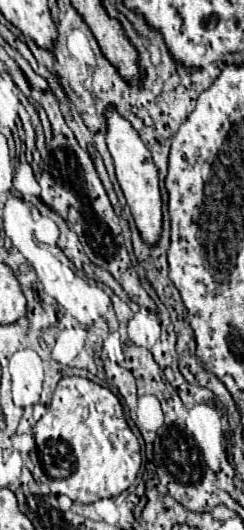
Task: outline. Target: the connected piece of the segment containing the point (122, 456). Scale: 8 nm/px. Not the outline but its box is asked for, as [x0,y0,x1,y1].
[33,377,141,503]

